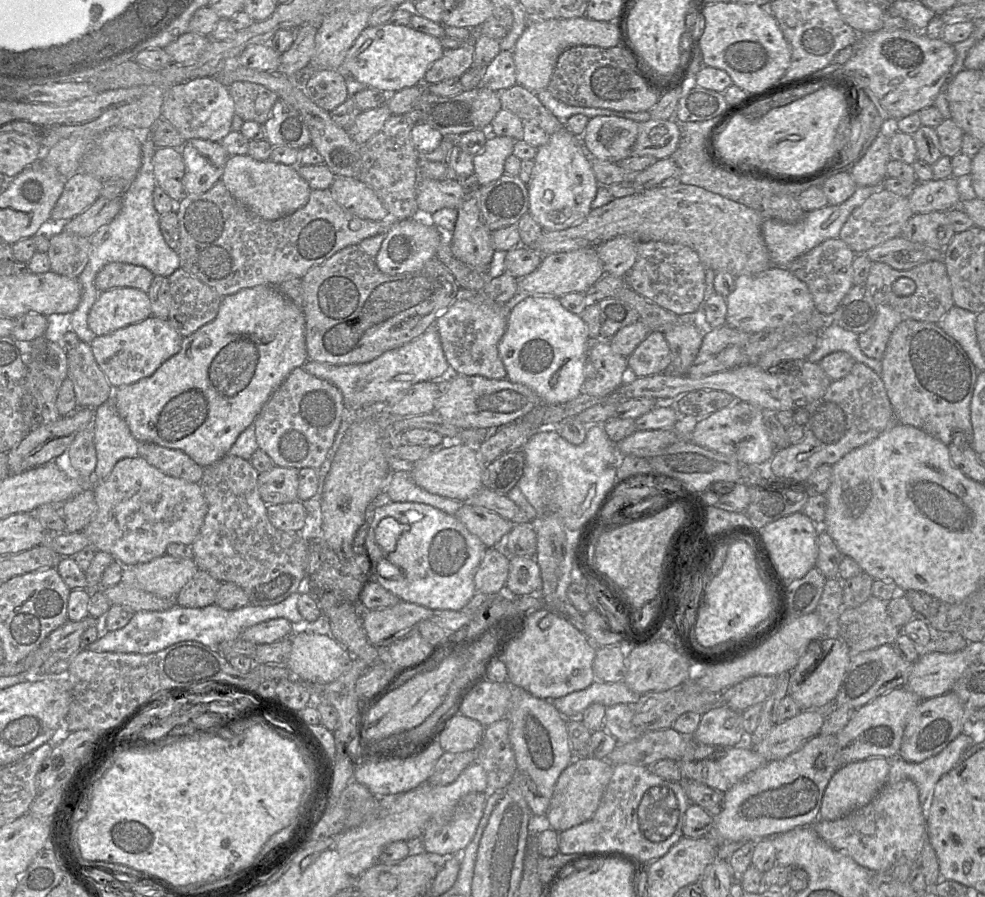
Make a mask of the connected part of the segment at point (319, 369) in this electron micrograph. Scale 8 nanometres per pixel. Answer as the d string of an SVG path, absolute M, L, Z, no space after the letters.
M435 324L418 338L399 348L387 351L370 362L361 364L333 365L329 363L307 361L301 368L309 374L336 386L343 396L343 403L346 410L364 410L366 408L370 408L375 403L387 404L393 398L397 397L399 393L404 392L416 383L424 381L442 381L449 376L449 374L457 374L451 372L452 368L446 360L440 335Z

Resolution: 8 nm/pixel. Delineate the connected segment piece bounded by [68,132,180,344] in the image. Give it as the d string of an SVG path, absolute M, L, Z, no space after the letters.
M149 132L141 133L142 161L134 181L122 196L122 208L115 218L102 226L90 237L89 260L84 270L77 277L82 288L82 296L77 308L70 314L69 328L80 341L90 344L96 335L88 326L88 314L100 293L95 286L95 277L108 263L120 262L143 266L155 276L169 277L180 267L178 254L165 242L160 226L160 215L153 203L153 192L156 187L153 157L157 150Z

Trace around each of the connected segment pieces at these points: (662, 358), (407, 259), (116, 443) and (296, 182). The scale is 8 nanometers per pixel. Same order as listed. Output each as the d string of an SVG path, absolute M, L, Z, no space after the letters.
M651 330L627 360L629 376L645 377L669 371L671 351L664 333Z
M424 216L424 219L392 221L374 261L379 270L387 275L412 272L435 258L440 241L441 231L429 221L429 216Z
M112 397L94 411L92 432L96 450L94 479L97 483L109 476L119 460L138 456L138 441L118 414Z
M247 155L230 156L221 177L227 190L250 211L265 220L277 220L294 213L309 200L311 188L296 166L271 160L258 161Z

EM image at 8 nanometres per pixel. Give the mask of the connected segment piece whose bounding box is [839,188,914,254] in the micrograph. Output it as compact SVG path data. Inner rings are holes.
M881 188L854 209L844 223L839 238L856 254L865 253L883 242L900 236L904 225L914 215L908 197L899 196Z

